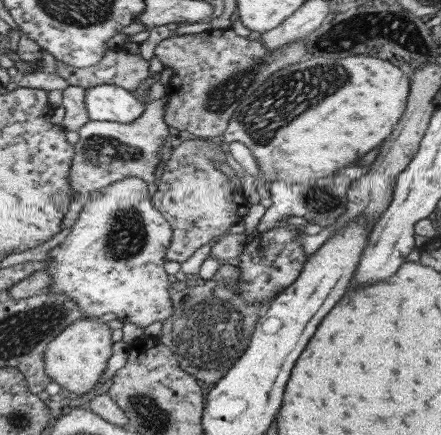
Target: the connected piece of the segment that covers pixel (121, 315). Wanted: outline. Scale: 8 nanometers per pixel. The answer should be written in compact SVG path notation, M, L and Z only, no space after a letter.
M129 176L123 179L115 180L115 182L105 186L99 195L93 196L87 199L87 202L77 216L75 216L72 226L70 227L70 233L53 248L47 251L47 257L50 261L47 261L47 274L51 276L51 285L49 285L48 291L55 294L65 294L68 299L71 299L78 305L80 311L86 314L88 318L100 318L103 314L113 313L121 320L123 324L131 323L139 328L145 328L155 321L160 321L163 324L164 319L171 318L173 307L169 298L169 290L167 287L171 284L167 280L167 273L163 270L162 262L164 260L164 253L169 246L171 230L167 220L152 206L150 202L150 194L147 187L147 182L143 182L141 178L137 176Z

